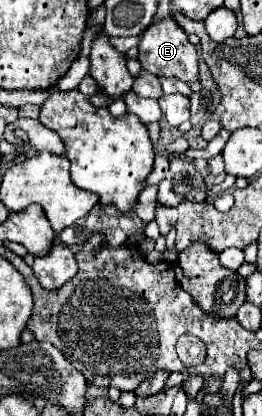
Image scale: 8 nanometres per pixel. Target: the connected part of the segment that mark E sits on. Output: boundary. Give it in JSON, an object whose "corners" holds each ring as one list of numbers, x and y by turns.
{"corners":[[162,19,158,23,152,23,142,35,138,43,138,61,144,71,156,75,156,77,166,77,166,79,180,79,184,83,198,81,198,55,196,47,188,41,188,35,184,29,172,19]]}

